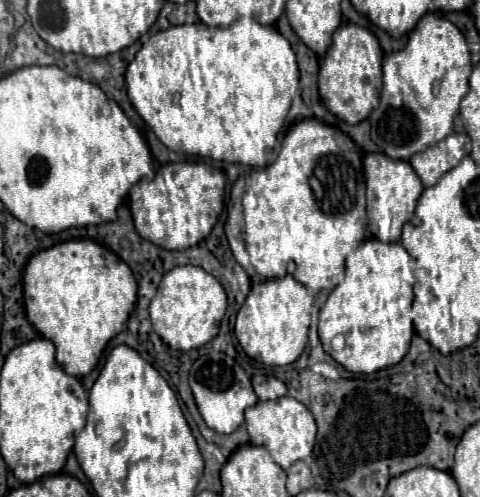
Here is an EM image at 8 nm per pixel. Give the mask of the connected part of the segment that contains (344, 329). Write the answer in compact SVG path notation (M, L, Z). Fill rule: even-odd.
M378 239L364 241L346 257L346 277L334 287L319 314L318 334L324 351L328 351L338 363L354 373L372 373L390 365L396 365L408 351L414 335L410 307L412 307L412 263L408 251L400 243L382 243Z

